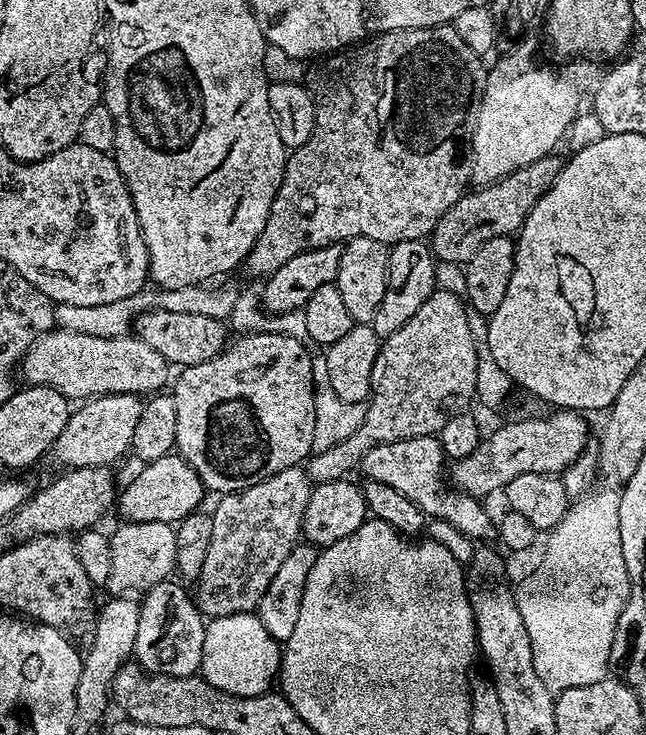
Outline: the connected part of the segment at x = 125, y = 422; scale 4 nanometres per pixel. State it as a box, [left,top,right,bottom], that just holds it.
[46,392,144,468]

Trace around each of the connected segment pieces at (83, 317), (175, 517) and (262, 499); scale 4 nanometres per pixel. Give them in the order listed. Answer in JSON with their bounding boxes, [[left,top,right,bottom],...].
[[56,283,241,338],[118,454,206,526],[194,466,312,617]]

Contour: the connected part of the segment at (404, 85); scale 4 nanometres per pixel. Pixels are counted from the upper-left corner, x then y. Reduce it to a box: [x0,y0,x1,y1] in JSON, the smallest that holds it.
[246,26,488,278]

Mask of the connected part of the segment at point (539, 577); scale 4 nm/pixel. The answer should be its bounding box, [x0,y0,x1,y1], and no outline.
[515,488,628,694]

